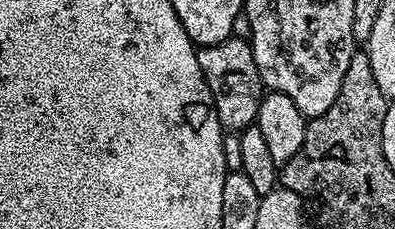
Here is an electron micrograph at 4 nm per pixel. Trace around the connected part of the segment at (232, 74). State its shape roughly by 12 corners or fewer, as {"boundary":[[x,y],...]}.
{"boundary":[[250,40],[202,46],[197,63],[228,134],[259,119]]}

